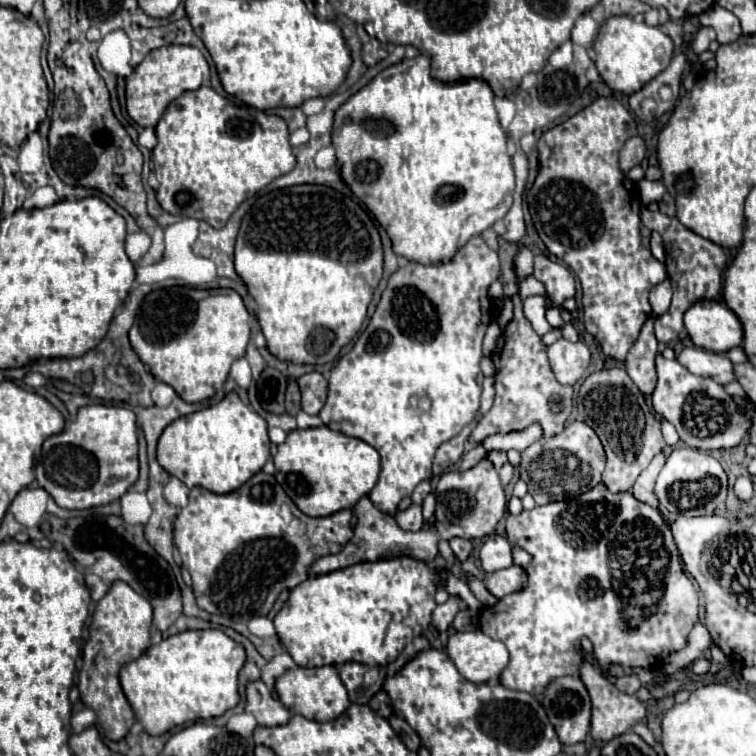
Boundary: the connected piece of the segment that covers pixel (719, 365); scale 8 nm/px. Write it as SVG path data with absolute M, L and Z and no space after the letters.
M691 346L681 350L681 354L677 356L677 362L681 362L681 366L685 366L691 374L709 376L719 384L735 380L733 364L723 354L715 354L715 352Z

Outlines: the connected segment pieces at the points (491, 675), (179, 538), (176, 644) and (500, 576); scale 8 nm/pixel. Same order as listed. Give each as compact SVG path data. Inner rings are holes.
M481 630L455 632L447 642L447 656L457 670L475 684L495 682L509 662L503 642L489 638Z
M257 472L241 488L229 494L213 494L201 486L195 486L189 492L189 504L177 514L173 544L181 554L183 568L191 574L197 604L211 614L247 622L253 616L265 616L273 608L281 590L295 588L307 580L307 568L317 558L337 554L351 540L351 516L351 510L339 510L337 514L325 518L311 518L293 504L273 476ZM285 508L291 512L291 520L283 514Z
M187 630L149 646L137 660L121 668L121 688L151 736L161 736L185 722L215 718L239 702L237 674L245 662L245 650L221 630Z
M509 566L505 570L497 570L493 574L487 574L483 582L495 598L503 598L507 594L521 590L527 582L527 574L521 566Z

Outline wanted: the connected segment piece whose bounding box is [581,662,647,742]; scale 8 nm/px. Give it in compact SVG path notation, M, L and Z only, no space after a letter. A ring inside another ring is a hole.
M583 662L581 678L583 678L583 684L585 684L589 696L591 696L591 704L593 704L591 732L589 732L593 740L609 742L611 738L625 734L635 722L645 720L645 712L647 712L647 710L645 710L643 702L641 702L637 696L629 696L629 694L619 692L611 682L607 682L607 680L597 672L597 668L589 666L589 662Z

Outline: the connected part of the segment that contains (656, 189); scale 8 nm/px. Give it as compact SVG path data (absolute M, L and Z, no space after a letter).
M643 178L643 180L637 182L637 186L639 186L639 196L641 196L641 202L643 202L643 204L659 202L661 196L663 196L663 192L665 192L665 186L663 186L661 180L651 182L651 180Z

